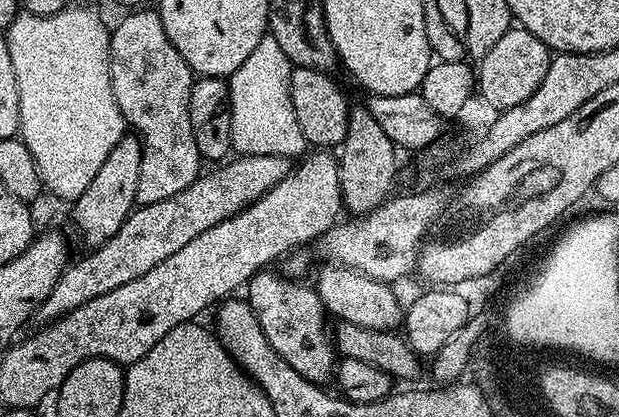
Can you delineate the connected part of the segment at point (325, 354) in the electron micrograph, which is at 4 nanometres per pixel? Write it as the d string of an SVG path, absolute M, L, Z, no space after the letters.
M262 270L249 281L247 285L247 299L249 305L255 310L255 314L259 318L259 326L263 326L263 334L267 334L267 342L271 342L271 346L275 346L275 350L282 356L282 358L289 363L295 370L299 370L299 374L303 374L303 378L307 378L312 384L324 385L325 379L332 377L335 372L335 359L333 360L333 348L335 352L335 344L329 341L329 336L325 333L325 320L327 321L327 313L325 307L321 305L321 299L317 293L316 287L305 284L296 284L293 280L288 280L285 276L280 276L279 273L273 272L274 270Z

